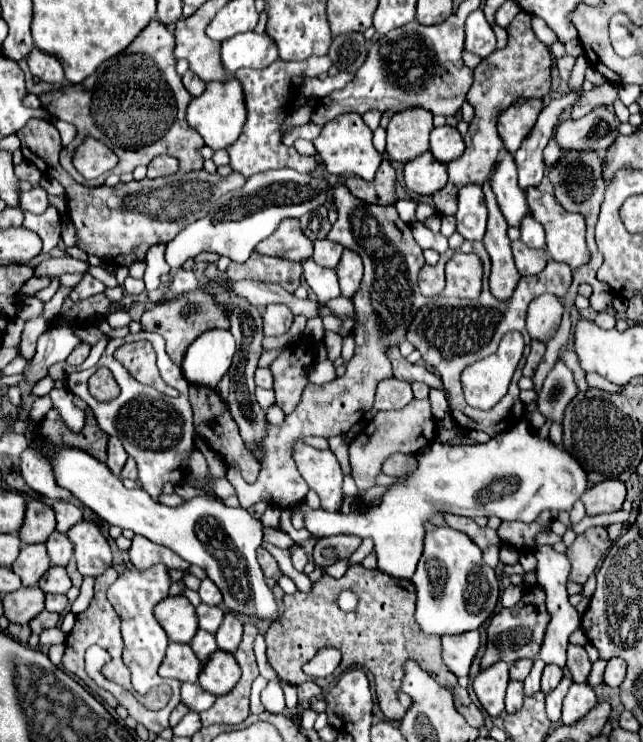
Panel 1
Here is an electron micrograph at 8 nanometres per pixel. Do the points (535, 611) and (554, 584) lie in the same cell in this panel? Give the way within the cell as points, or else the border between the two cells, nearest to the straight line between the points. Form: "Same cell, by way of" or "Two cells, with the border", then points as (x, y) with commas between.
Two cells, with the border (537, 584), (540, 584), (545, 589), (546, 607), (549, 615), (549, 621), (545, 632), (545, 637), (537, 658)

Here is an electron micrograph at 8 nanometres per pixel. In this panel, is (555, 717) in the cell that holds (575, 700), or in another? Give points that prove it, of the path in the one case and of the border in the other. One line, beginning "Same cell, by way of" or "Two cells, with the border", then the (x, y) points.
Two cells, with the border (561, 723), (562, 703), (573, 682)

